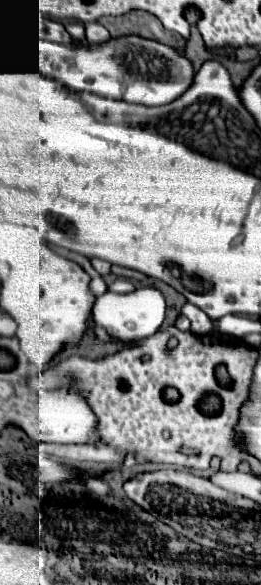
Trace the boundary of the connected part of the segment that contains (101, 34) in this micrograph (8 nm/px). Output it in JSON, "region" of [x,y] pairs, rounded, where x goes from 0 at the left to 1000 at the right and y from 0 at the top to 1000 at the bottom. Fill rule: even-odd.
{"region":[[[333,39],[326,43],[326,53],[333,53],[333,70],[341,74],[364,74],[364,77],[410,74],[425,67],[418,53],[395,43],[379,43],[379,39]]]}

